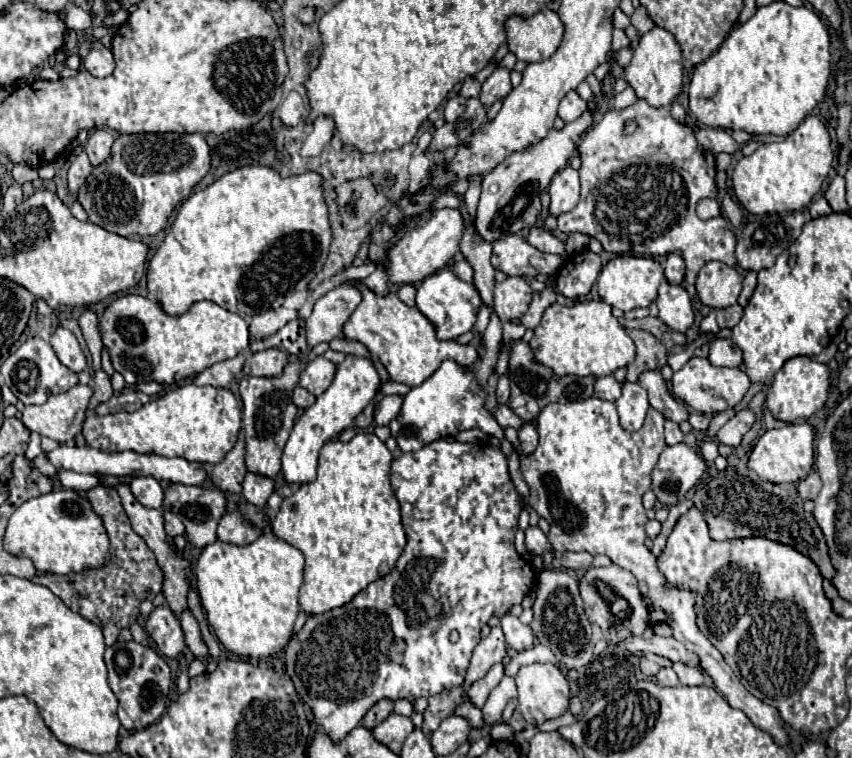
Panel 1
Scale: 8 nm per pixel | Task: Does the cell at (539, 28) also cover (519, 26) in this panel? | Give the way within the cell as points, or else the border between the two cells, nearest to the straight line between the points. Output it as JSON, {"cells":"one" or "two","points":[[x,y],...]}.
{"cells":"one","points":[[525,28]]}

